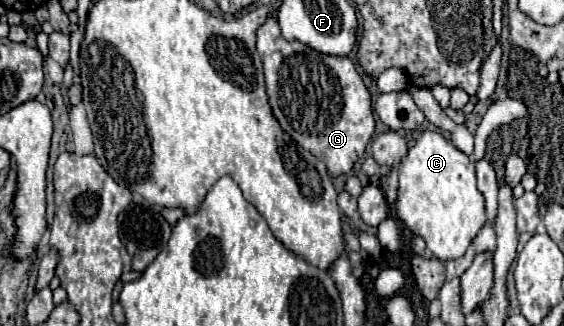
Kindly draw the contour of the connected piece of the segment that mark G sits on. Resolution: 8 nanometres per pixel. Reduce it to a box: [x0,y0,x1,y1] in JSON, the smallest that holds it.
[256,18,376,178]

